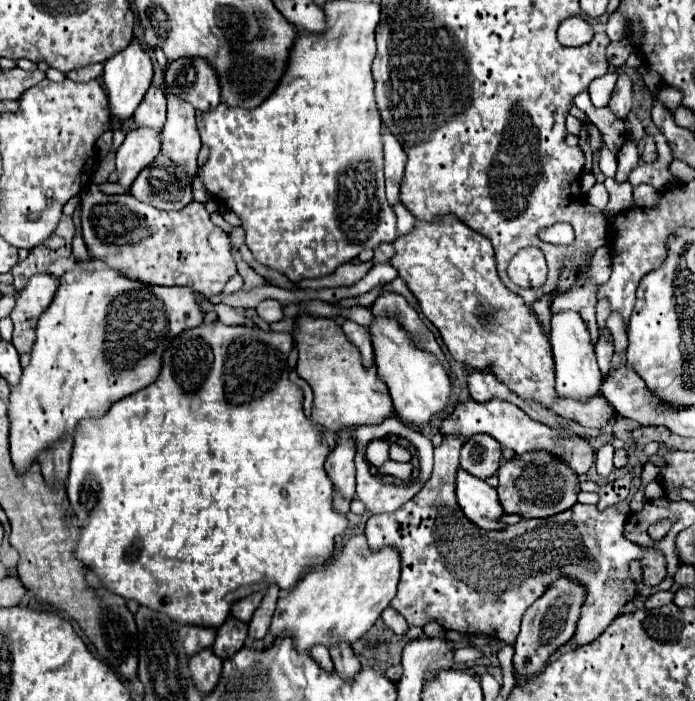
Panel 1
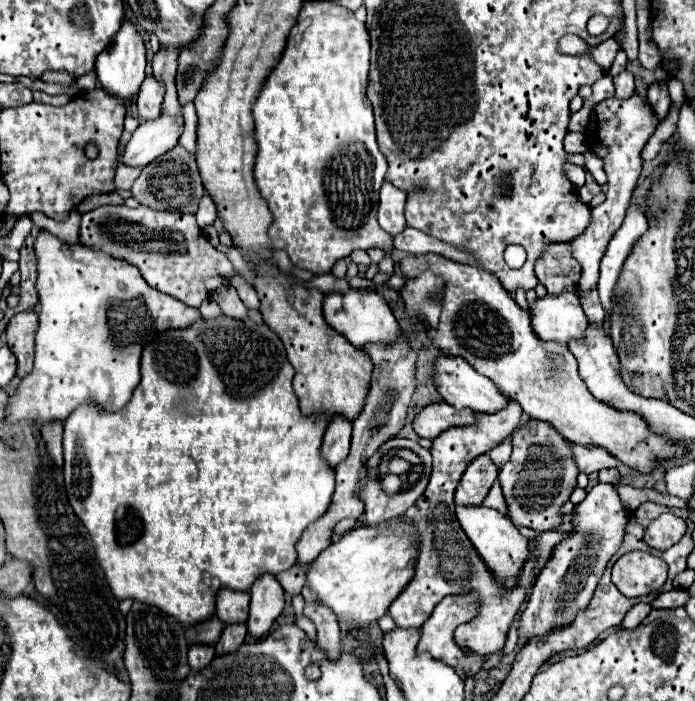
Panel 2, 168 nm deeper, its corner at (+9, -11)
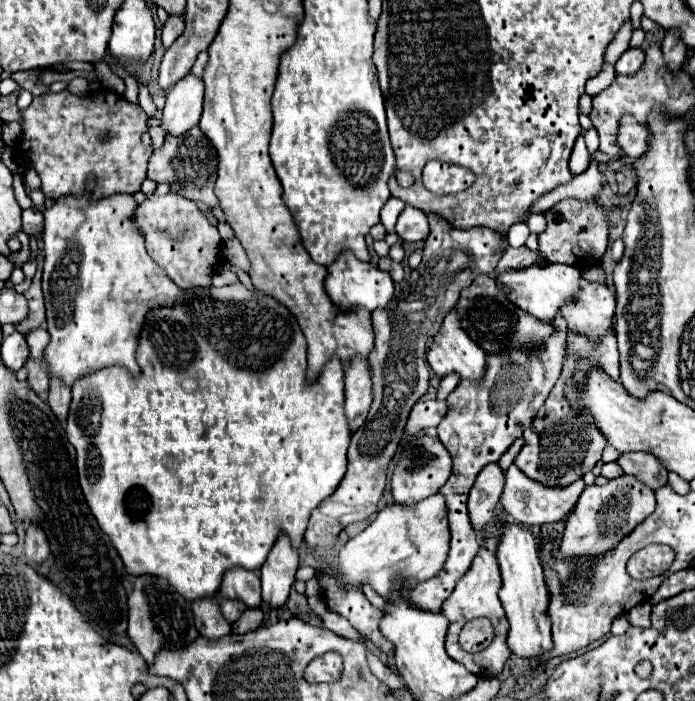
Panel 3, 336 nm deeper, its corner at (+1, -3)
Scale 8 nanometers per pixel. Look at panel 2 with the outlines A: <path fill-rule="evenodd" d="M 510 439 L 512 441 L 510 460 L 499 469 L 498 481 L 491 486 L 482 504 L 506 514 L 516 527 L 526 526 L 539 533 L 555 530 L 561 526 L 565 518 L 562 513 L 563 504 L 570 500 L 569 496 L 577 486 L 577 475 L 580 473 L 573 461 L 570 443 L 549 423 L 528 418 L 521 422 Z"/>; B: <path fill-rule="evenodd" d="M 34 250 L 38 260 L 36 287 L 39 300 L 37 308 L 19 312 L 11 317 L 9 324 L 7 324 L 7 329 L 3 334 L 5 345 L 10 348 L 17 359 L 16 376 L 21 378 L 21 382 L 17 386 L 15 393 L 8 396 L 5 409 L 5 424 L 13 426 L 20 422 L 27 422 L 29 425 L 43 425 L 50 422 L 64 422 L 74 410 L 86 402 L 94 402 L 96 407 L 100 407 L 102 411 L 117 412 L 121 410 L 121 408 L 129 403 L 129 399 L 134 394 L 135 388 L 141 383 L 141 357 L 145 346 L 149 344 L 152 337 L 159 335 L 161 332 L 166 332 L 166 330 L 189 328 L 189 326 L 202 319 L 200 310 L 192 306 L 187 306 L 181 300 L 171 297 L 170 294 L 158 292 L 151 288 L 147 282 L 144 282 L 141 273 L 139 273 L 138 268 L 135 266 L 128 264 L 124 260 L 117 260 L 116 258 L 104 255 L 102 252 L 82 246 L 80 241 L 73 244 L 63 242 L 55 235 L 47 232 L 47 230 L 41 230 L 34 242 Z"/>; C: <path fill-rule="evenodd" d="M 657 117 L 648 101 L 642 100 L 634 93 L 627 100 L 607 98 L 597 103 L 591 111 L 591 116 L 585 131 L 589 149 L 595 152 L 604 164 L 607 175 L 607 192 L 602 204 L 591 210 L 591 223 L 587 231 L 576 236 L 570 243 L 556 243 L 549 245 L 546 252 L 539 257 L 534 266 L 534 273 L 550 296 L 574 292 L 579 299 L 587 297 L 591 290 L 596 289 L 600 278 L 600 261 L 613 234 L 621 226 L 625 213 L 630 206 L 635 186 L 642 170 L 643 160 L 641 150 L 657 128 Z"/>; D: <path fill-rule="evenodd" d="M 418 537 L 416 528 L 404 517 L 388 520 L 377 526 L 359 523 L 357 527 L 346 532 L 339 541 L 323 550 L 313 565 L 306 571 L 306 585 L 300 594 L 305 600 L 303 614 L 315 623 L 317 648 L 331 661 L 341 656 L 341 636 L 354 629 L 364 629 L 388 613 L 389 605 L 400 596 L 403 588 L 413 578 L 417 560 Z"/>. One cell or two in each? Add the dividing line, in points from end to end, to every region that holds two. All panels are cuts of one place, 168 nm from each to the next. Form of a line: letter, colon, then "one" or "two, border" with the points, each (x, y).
A: two, border (498, 480), (503, 497), (506, 513)
B: two, border (37, 308), (37, 327), (33, 336), (33, 365), (21, 379)
C: two, border (570, 243), (570, 253), (580, 267), (578, 281), (575, 284), (576, 290)
D: two, border (306, 585), (314, 601), (317, 604), (325, 605), (332, 611), (341, 634)

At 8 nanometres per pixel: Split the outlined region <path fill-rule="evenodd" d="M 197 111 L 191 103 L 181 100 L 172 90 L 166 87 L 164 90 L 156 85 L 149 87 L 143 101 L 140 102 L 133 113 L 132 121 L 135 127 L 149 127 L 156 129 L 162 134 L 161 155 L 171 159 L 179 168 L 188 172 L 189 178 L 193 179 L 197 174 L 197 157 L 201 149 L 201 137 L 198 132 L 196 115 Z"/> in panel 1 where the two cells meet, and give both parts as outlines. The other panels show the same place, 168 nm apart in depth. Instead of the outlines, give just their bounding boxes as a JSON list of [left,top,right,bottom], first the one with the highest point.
[[132,85,167,132],[161,87,202,179]]

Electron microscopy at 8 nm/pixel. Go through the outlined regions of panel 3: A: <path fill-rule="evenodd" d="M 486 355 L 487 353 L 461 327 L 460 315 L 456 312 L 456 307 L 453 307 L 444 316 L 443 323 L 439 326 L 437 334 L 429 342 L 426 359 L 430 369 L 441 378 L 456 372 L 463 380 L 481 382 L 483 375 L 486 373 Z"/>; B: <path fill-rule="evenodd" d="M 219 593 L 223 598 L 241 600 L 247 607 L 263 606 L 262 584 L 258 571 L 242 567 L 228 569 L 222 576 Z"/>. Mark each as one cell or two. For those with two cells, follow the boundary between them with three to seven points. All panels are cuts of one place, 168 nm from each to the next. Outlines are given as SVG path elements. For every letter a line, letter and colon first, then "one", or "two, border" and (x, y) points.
A: one
B: one

